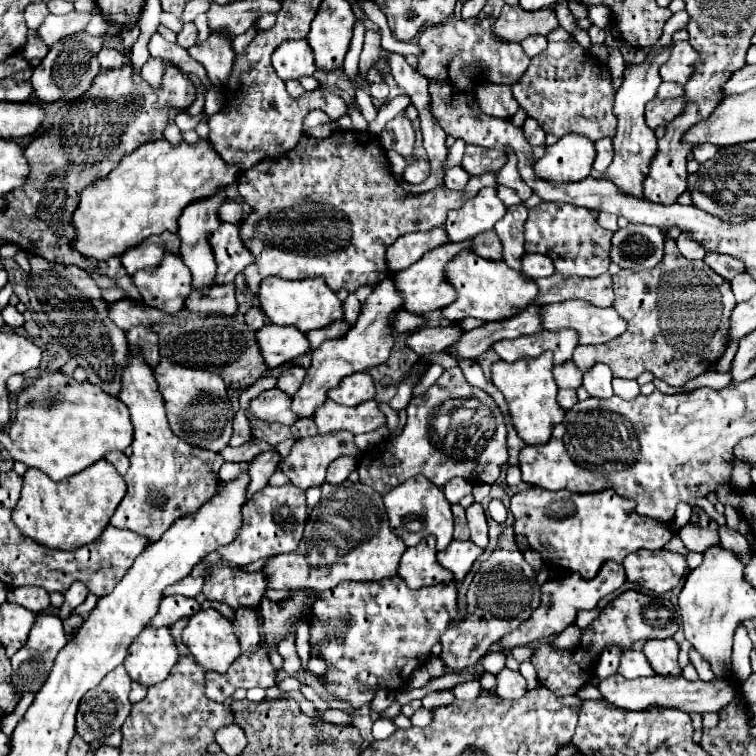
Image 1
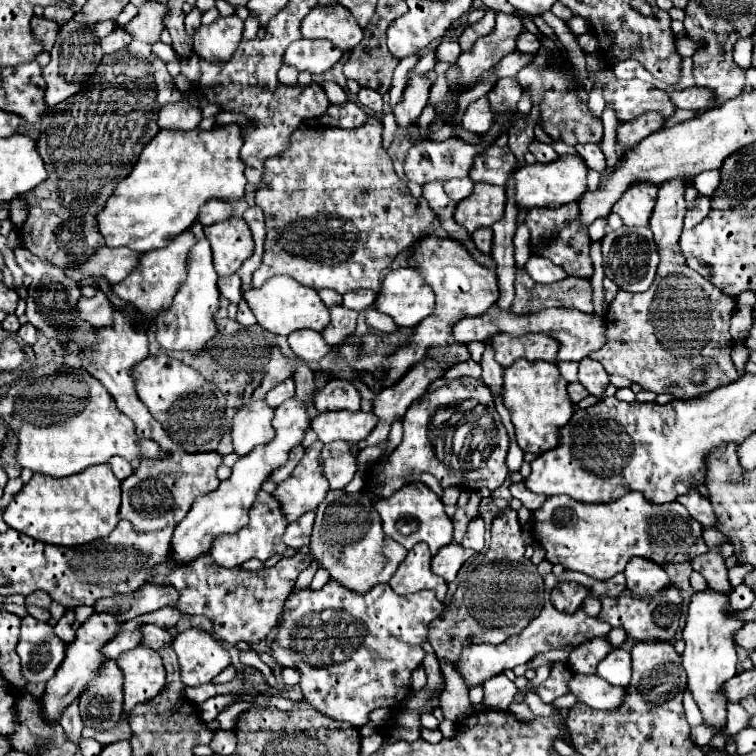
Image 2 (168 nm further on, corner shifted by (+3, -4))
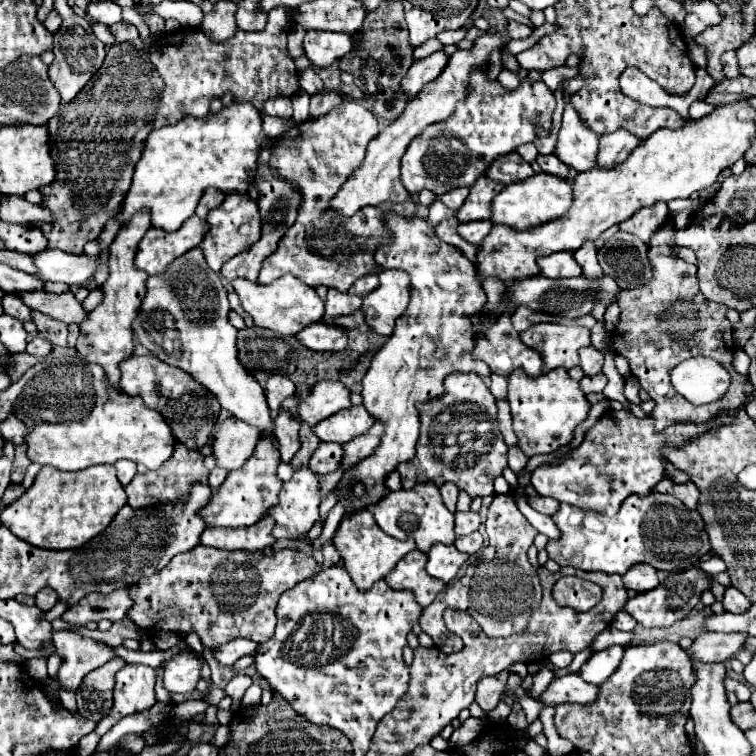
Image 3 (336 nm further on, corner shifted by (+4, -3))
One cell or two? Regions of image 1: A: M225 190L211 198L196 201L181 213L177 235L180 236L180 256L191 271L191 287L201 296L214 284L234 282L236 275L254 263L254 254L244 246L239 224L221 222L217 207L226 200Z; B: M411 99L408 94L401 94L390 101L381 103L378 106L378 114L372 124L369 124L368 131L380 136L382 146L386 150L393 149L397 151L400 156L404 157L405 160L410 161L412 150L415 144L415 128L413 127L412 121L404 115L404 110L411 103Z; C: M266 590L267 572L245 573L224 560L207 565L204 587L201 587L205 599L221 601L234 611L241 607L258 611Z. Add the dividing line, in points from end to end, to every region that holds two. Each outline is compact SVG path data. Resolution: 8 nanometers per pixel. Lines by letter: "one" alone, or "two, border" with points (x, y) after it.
A: two, border (220, 221), (208, 235), (208, 242), (216, 263), (215, 283)
B: two, border (403, 112), (401, 111), (396, 114), (379, 134)
C: one

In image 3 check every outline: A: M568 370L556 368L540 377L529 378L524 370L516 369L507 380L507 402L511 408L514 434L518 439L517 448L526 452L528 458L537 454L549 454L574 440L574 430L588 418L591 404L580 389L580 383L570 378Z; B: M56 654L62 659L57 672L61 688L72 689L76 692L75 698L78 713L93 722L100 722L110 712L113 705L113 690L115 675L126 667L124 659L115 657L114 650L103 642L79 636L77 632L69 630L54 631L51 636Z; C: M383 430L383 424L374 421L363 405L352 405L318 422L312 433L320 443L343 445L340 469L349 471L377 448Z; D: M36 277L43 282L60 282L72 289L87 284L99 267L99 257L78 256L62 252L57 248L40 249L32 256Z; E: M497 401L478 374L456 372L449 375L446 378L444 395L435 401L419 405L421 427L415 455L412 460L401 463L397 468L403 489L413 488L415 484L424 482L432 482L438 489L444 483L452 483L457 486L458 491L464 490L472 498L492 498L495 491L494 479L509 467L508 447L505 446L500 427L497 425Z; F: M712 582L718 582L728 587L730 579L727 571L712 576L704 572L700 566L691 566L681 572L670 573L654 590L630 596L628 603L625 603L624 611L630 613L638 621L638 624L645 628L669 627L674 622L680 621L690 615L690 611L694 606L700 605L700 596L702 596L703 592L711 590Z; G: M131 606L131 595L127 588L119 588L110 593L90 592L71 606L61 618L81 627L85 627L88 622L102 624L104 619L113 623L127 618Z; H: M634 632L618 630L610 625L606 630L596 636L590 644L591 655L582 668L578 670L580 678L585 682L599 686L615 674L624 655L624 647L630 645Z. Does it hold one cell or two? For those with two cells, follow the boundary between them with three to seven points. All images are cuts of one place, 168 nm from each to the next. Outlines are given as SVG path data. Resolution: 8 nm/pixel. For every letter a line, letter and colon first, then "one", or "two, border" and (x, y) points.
A: one
B: two, border (114, 657), (92, 669), (81, 680), (76, 691)
C: two, border (375, 421), (366, 431), (342, 444)
D: one
E: one
F: one
G: one
H: two, border (623, 647), (613, 644), (591, 653)

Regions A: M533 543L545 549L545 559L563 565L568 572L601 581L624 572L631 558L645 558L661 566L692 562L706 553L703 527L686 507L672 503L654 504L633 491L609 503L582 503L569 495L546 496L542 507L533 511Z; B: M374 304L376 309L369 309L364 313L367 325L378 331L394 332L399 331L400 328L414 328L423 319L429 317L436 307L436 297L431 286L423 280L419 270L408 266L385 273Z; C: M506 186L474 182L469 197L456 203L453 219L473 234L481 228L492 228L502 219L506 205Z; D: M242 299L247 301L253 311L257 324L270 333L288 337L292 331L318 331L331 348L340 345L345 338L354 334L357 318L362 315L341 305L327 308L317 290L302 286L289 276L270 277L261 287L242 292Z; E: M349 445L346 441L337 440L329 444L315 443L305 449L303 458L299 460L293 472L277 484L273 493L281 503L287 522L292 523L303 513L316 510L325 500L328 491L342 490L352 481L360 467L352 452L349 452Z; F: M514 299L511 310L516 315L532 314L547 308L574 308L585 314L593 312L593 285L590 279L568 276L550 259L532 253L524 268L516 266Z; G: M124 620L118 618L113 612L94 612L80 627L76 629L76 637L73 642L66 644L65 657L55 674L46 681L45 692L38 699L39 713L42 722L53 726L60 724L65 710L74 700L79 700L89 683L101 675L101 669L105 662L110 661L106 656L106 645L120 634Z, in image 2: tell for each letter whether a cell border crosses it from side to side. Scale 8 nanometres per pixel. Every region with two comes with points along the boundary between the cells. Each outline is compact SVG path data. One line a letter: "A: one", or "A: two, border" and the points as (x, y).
A: one
B: two, border (376, 309), (387, 314), (400, 327)
C: one
D: two, border (329, 308), (329, 319), (322, 332)
E: two, border (322, 444), (320, 450), (321, 472), (330, 489)
F: two, border (525, 268), (534, 282), (550, 284), (567, 276)
G: one

